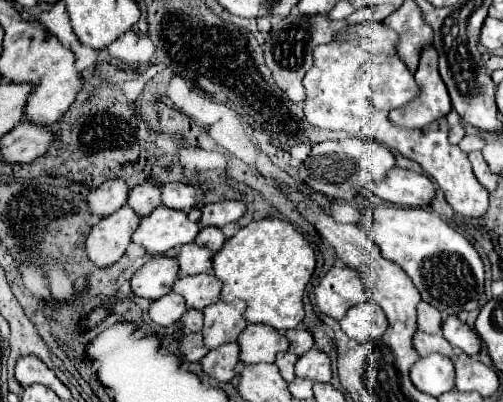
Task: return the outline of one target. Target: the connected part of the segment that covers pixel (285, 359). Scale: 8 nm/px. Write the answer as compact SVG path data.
M279 353L277 355L277 361L275 361L275 365L279 367L279 373L281 373L281 377L285 379L285 381L293 381L295 379L295 373L293 373L293 365L295 365L295 361L297 361L299 357L297 355L293 355L293 353Z

